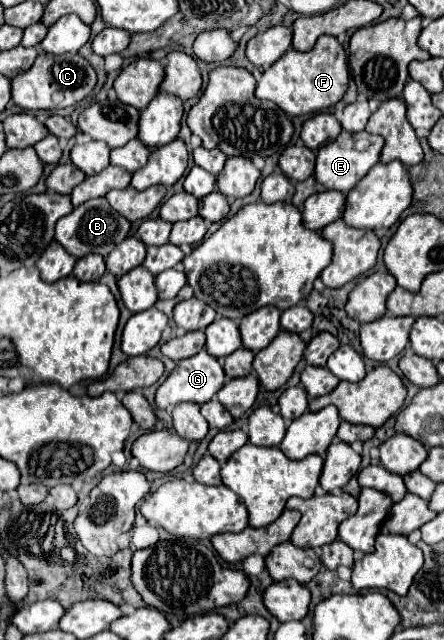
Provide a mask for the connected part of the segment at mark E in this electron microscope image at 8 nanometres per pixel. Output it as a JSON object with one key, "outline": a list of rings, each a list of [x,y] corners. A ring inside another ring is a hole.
{"outline":[[[341,131],[337,139],[333,139],[331,143],[319,149],[317,165],[315,165],[315,179],[325,189],[337,189],[341,193],[347,193],[379,161],[381,149],[383,149],[383,139],[379,135],[371,135],[367,131],[359,131],[359,133]]]}

